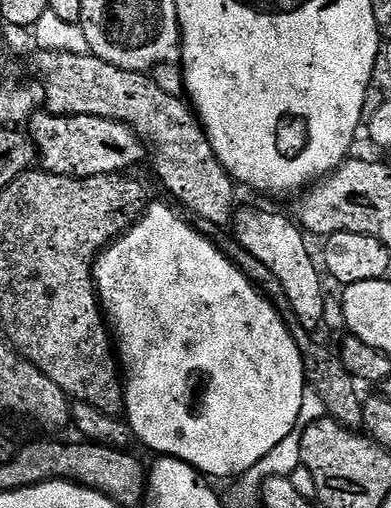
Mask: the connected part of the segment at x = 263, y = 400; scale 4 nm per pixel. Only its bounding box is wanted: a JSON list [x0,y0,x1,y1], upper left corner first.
[94,202,306,479]

